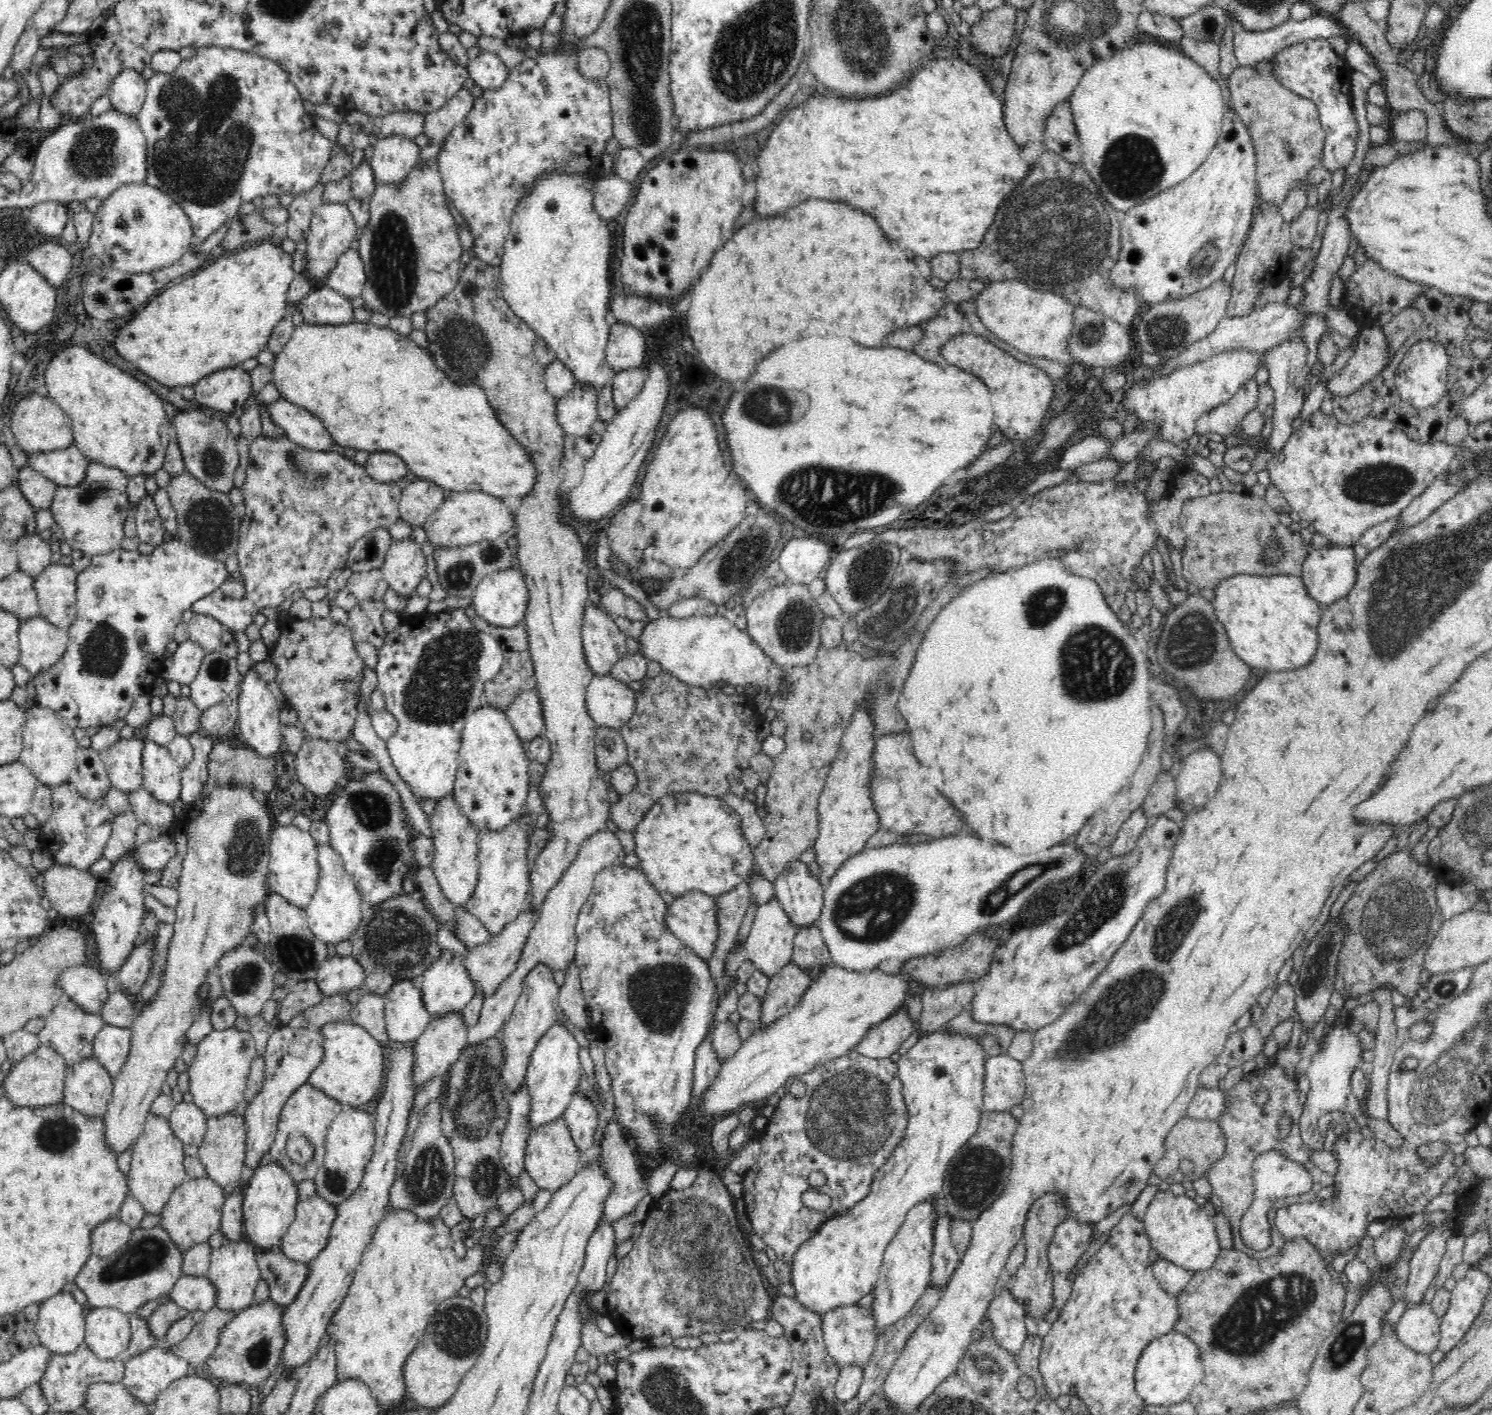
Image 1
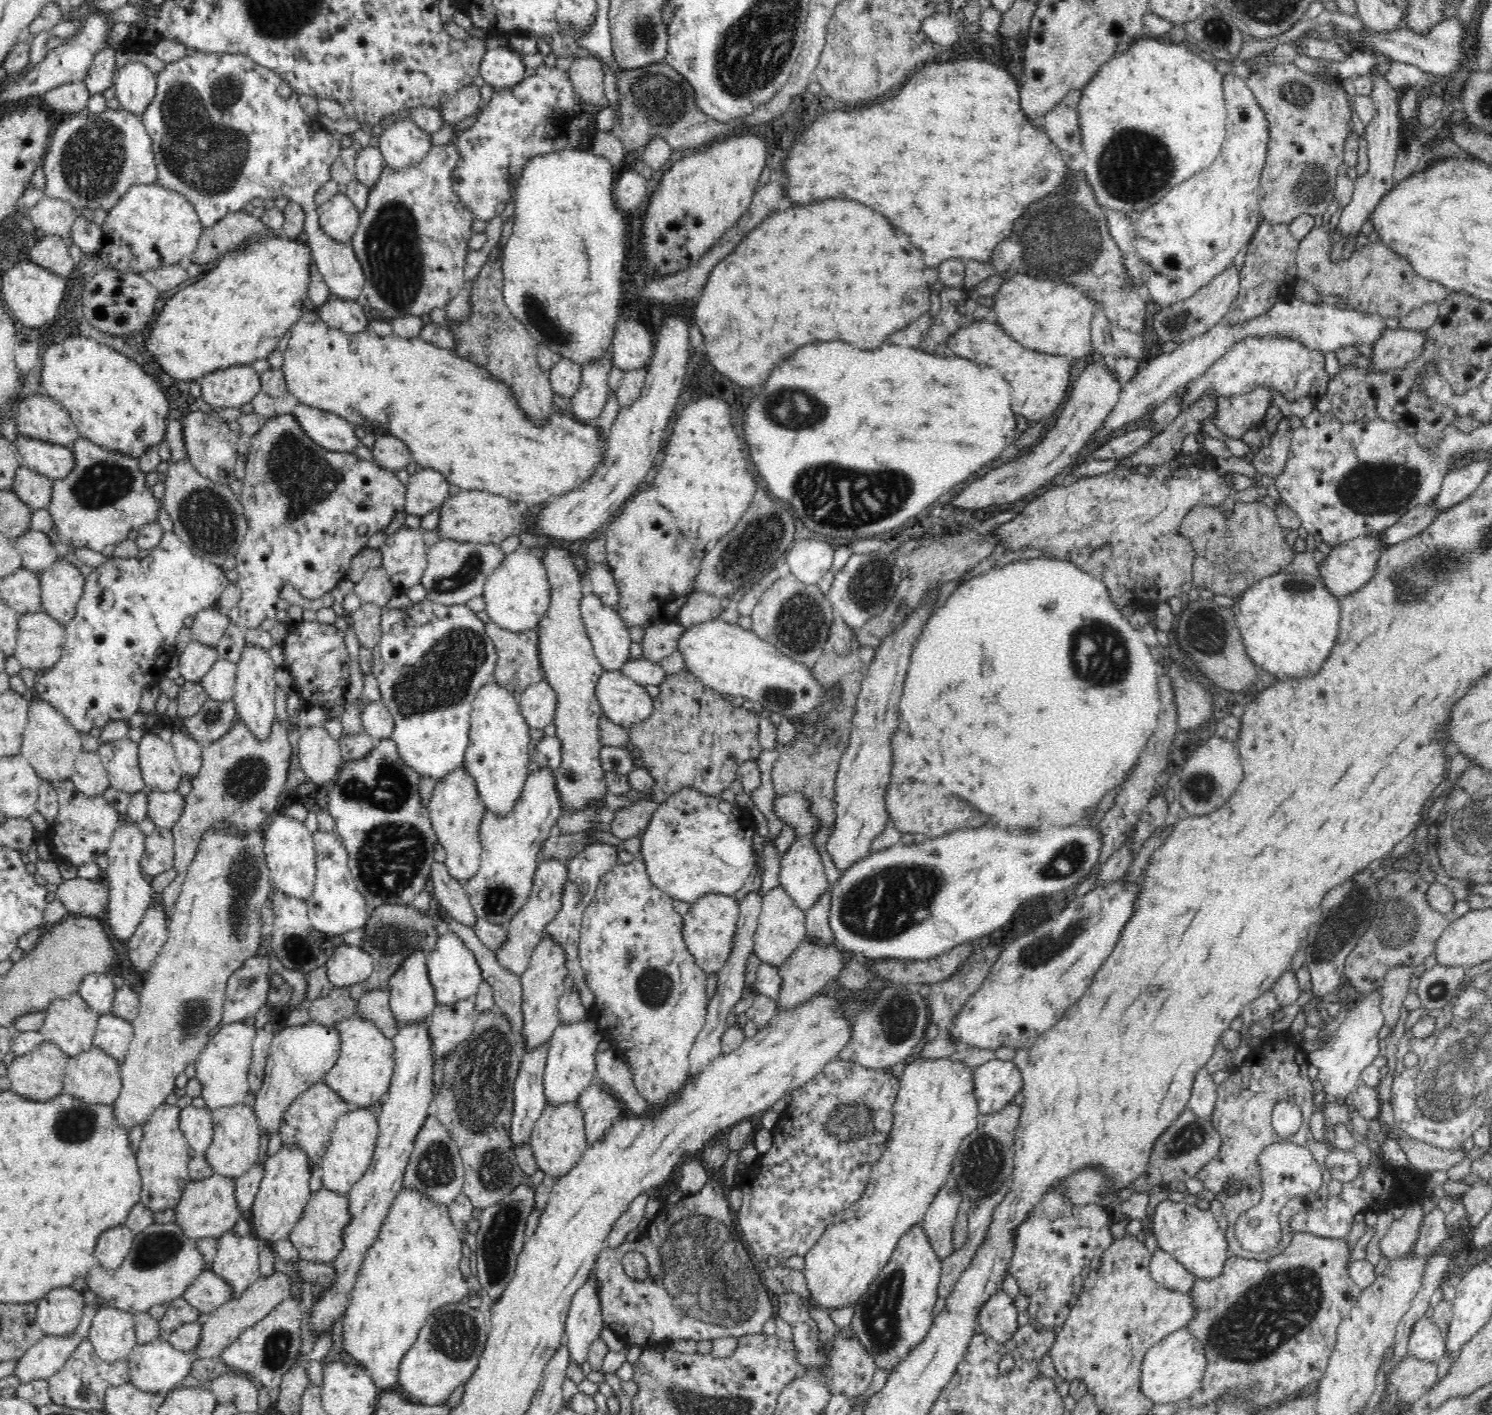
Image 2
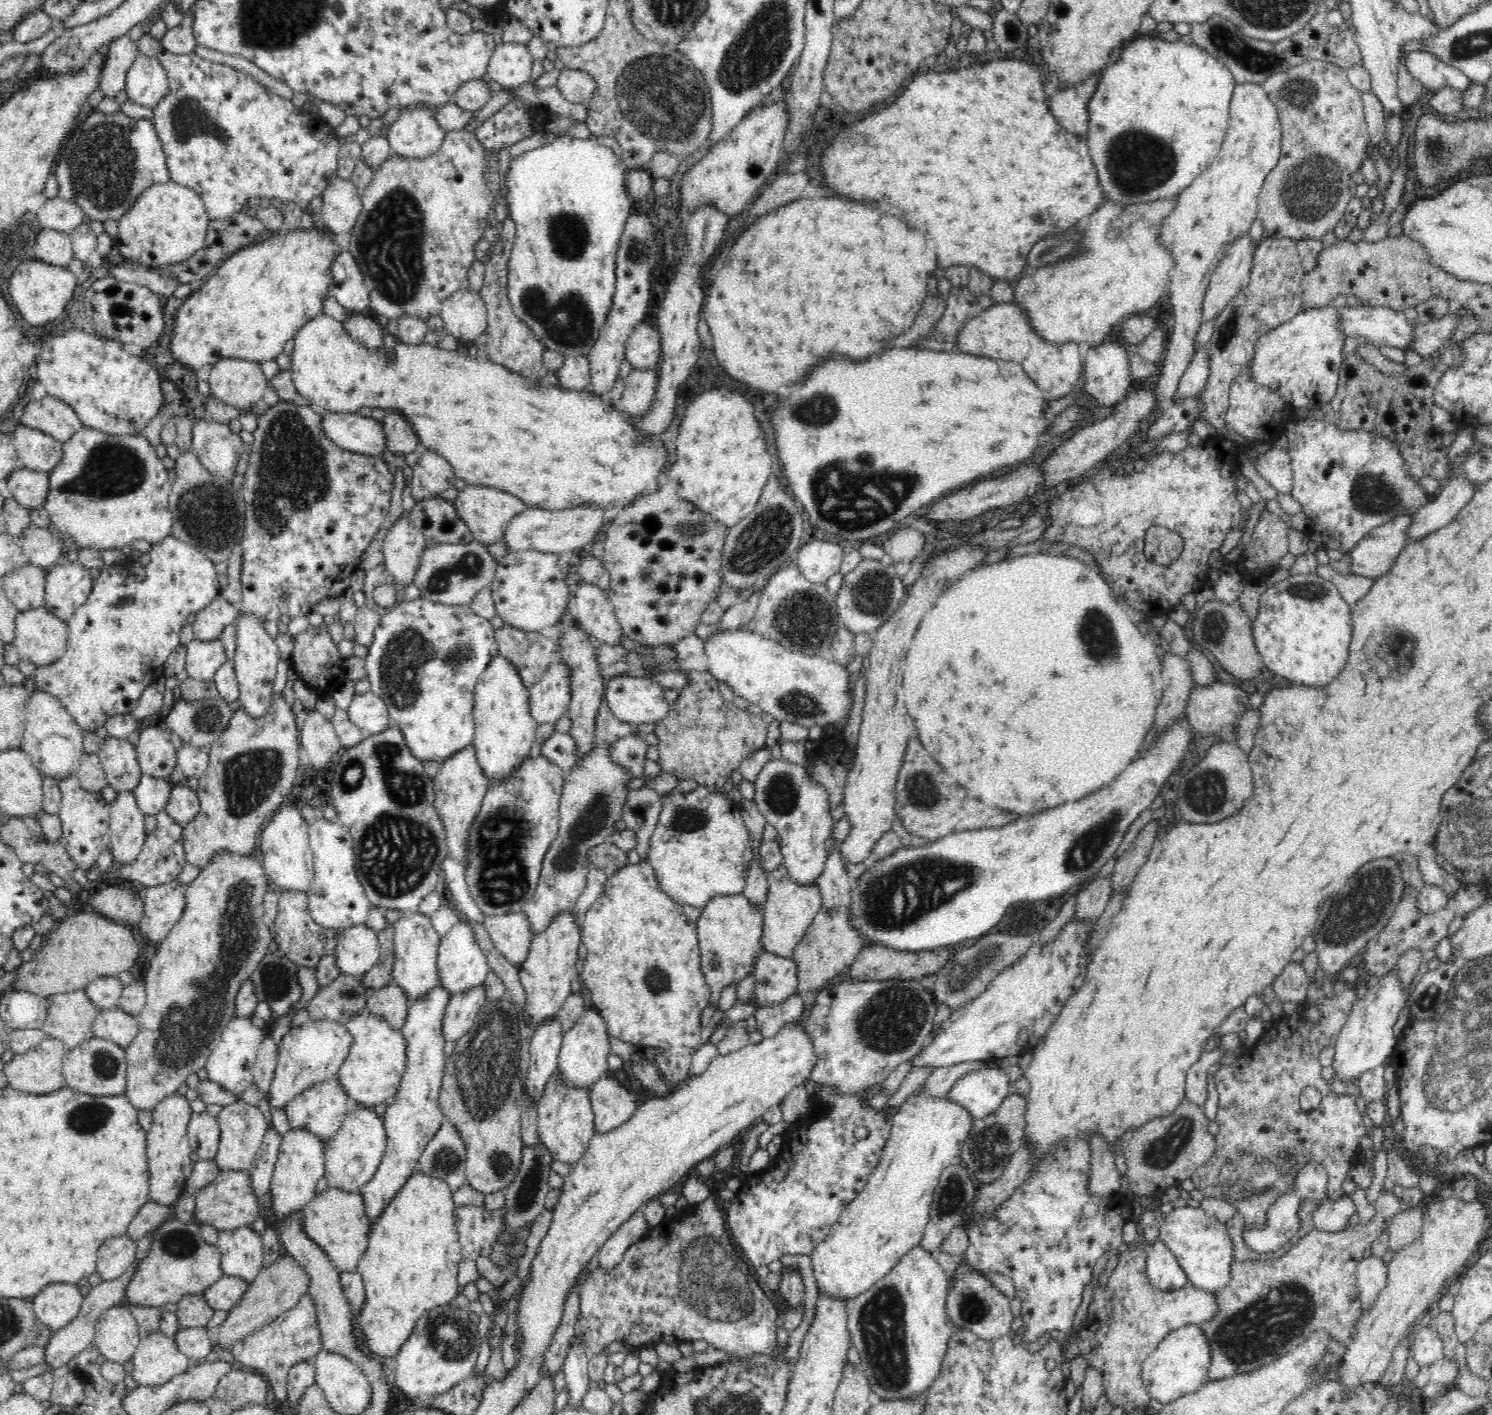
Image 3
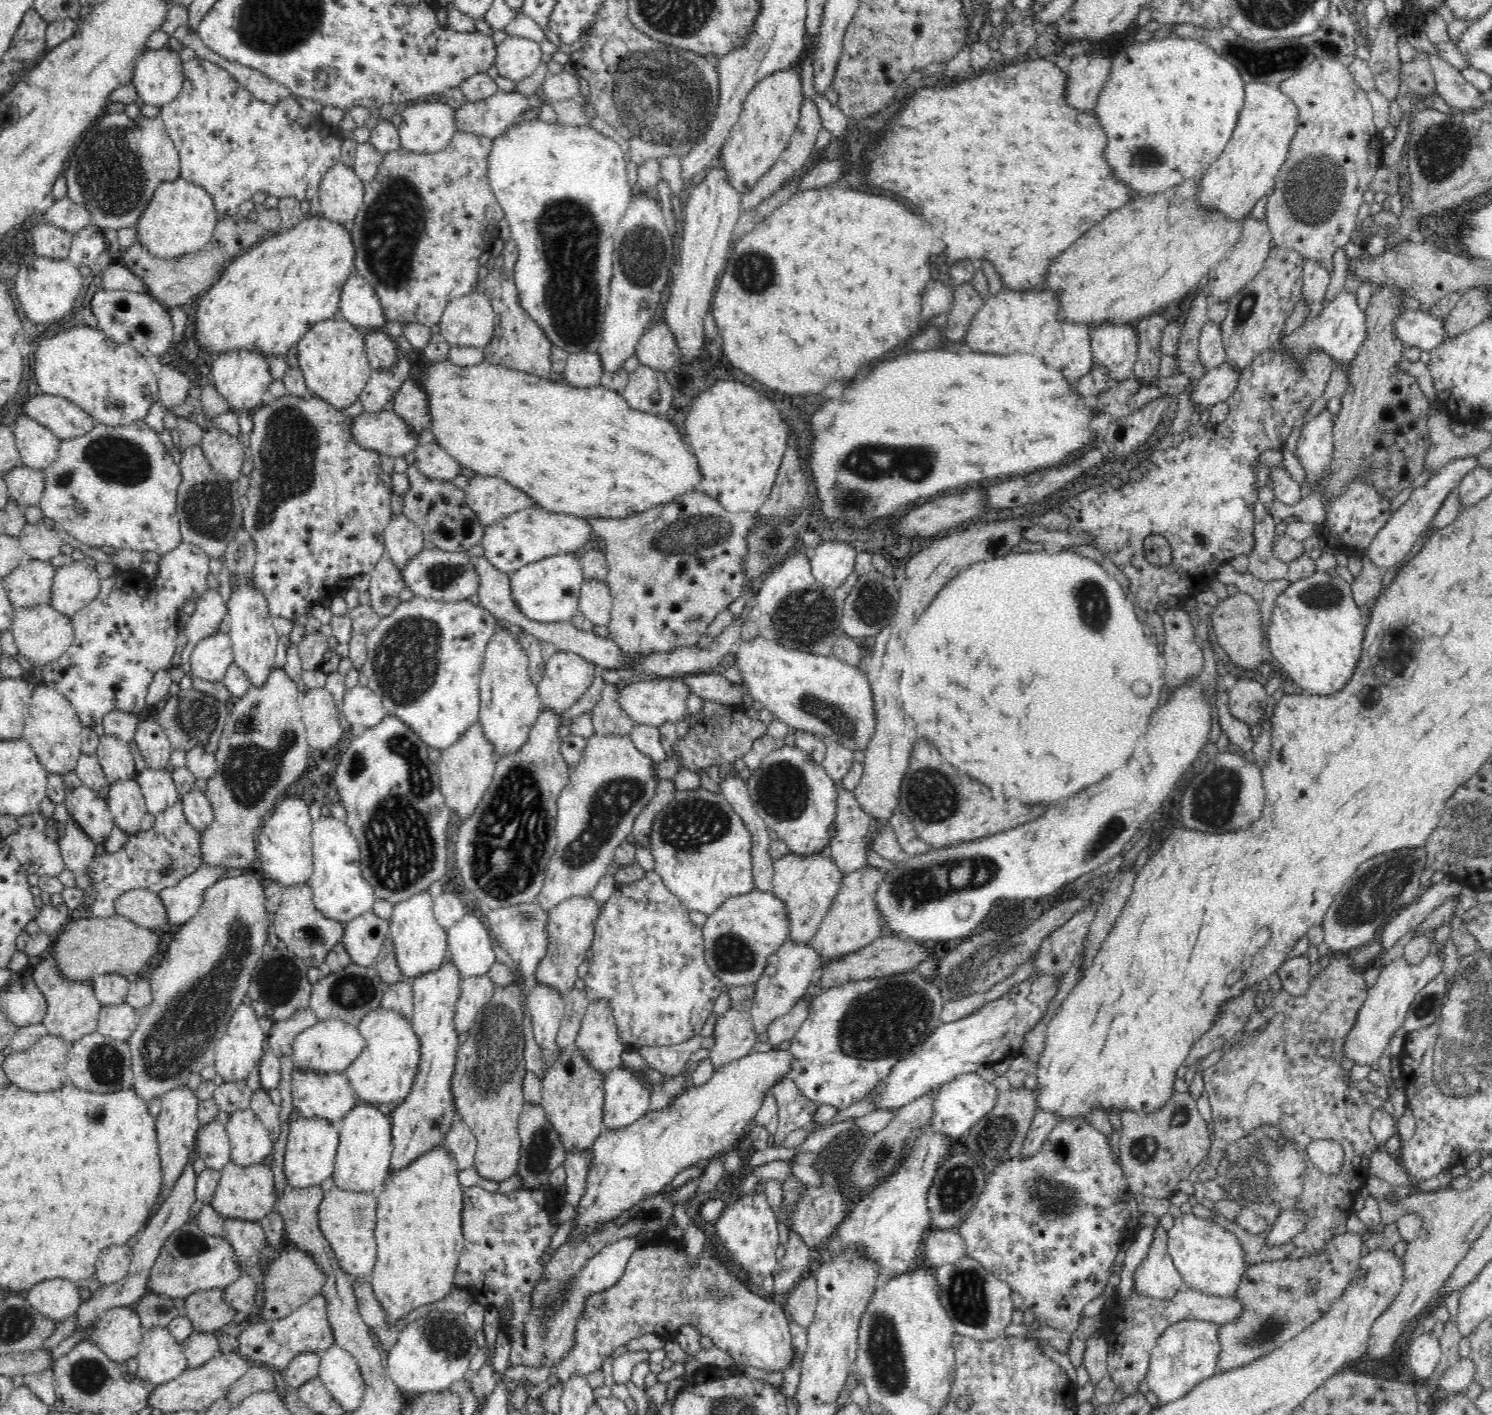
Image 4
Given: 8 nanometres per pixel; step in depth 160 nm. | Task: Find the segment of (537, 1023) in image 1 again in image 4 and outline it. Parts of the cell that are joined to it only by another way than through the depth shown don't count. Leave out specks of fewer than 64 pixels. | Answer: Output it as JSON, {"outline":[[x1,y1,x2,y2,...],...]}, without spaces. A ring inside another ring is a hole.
{"outline":[[572,897,553,906,548,913,548,950,546,956,540,960,536,974,532,980,544,983,567,996,574,990,574,981,578,977,578,966,584,962,588,948,592,946,594,938,594,922,598,920,602,904,592,897]]}

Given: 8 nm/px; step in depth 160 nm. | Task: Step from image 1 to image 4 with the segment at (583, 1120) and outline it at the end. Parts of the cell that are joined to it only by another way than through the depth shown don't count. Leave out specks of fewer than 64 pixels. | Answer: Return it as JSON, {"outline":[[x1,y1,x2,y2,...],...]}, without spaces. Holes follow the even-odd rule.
{"outline":[[623,1066,604,1074,605,1129,619,1129,632,1124,650,1111,650,1094,640,1078]]}

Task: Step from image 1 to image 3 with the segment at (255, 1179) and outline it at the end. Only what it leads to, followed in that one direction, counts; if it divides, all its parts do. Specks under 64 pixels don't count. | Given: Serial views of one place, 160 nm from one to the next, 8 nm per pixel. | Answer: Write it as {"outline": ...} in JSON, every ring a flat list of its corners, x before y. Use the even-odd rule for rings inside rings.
{"outline":[[292,1128,282,1135,269,1190,273,1197,273,1212,277,1217,274,1226,278,1232,286,1216,303,1211,318,1193,317,1182,324,1177,325,1143,306,1129]]}

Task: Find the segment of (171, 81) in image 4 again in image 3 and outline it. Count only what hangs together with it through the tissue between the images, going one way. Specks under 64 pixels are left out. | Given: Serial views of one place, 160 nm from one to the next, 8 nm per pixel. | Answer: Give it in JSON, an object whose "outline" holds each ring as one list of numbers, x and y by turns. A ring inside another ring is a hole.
{"outline":[[138,55,126,72,124,89,131,102,152,108,168,96,166,69,156,57]]}

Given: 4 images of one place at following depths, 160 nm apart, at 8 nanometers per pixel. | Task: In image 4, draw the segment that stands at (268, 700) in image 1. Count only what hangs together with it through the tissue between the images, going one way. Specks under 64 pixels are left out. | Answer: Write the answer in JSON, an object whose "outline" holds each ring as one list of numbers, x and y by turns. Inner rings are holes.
{"outline":[[240,579,231,590,228,598,227,613,230,614,230,637,234,663,242,668,246,677,250,679,252,687,259,687,265,683,276,660,276,645,278,644,277,630,273,625,273,617,268,613,268,603,262,592,258,591,248,579]]}

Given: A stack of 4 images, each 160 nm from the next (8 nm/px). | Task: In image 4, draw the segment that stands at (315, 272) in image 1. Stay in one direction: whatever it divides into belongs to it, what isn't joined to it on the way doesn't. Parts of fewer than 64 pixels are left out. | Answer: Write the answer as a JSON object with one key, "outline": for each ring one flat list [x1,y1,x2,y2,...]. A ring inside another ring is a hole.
{"outline":[[340,162,322,177,319,198,324,217,339,223,354,220,363,203,365,185,353,167]]}

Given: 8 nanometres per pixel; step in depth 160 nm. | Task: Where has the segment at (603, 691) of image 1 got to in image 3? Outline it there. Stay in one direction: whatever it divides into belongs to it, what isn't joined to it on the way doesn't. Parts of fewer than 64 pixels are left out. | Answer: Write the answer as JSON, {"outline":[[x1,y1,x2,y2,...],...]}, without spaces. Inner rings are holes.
{"outline":[[616,674,607,681,605,698,610,711,630,725,658,723,670,713,662,684,646,677]]}

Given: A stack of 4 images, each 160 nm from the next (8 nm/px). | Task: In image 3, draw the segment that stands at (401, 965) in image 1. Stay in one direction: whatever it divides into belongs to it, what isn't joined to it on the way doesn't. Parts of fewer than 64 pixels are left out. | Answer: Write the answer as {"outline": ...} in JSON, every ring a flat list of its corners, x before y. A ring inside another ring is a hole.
{"outline":[[388,909,384,912,388,919,388,928,378,931,378,943,380,943,380,960,368,974,363,975,364,984,372,988,382,988,393,982,391,970,395,961,395,950,393,947,393,924,402,916,401,911]]}

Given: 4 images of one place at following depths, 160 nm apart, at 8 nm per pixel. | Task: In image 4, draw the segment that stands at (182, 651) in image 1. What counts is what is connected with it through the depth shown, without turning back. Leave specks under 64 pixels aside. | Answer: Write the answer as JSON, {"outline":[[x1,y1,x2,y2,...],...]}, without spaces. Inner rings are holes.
{"outline":[[219,630,203,638,189,658,191,672,208,682,222,681,226,668,234,663,230,637]]}

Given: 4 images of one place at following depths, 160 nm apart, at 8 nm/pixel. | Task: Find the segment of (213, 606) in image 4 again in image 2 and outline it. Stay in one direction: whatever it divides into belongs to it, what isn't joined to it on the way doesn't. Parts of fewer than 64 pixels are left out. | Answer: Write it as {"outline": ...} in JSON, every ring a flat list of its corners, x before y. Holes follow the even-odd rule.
{"outline":[[208,607,197,612,194,617,191,632,191,640,215,647,230,624,230,617,218,607]]}

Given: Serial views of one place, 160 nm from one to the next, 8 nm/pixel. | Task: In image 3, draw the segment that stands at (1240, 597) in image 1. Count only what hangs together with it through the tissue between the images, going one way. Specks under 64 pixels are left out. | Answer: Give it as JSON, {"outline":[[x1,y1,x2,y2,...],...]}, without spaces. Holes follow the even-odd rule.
{"outline":[[1318,573,1298,574,1288,576,1276,584,1268,583,1267,590,1259,598,1252,634,1269,674,1299,686,1324,686,1338,676,1348,660,1352,624,1351,606,1342,598,1332,581,1326,581]]}

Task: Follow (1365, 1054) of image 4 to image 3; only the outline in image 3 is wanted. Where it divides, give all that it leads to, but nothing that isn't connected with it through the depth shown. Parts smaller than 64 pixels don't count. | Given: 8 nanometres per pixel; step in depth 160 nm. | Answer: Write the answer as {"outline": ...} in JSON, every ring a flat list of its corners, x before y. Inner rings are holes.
{"outline":[[1396,968,1382,975,1374,986,1367,988,1363,998,1354,1001,1348,1020,1338,1033,1334,1046,1335,1055,1332,1068,1335,1078,1346,1083,1363,1072,1382,1065,1396,1050,1396,1039,1392,1028,1403,1008,1408,1005,1408,992,1402,987]]}

